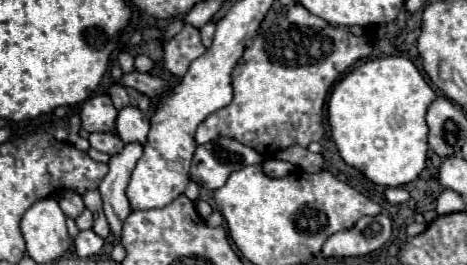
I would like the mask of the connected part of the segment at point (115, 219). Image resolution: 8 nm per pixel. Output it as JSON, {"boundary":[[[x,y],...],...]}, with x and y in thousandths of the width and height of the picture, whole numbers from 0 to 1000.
{"boundary":[[[298,540],[268,547],[259,585],[242,585],[233,608],[233,653],[212,698],[212,728],[221,743],[221,789],[238,857],[238,887],[251,917],[259,917],[263,834],[281,811],[281,774],[268,736],[281,653],[306,585],[306,555]]]}

